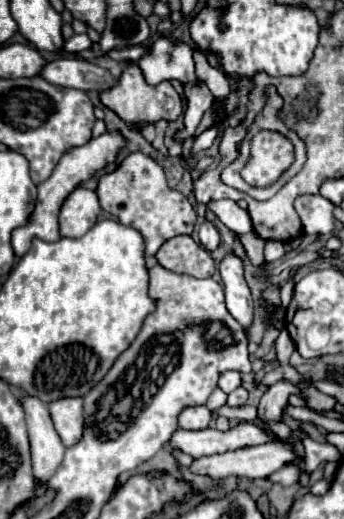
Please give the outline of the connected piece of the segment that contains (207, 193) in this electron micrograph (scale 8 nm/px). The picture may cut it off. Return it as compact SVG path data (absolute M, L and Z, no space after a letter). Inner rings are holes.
M219 162L217 166L211 167L202 172L202 176L194 182L194 198L202 204L208 204L213 200L220 199L231 199L234 201L239 201L240 199L245 199L245 194L240 191L222 184L220 175L222 170L228 166L231 162ZM216 192L220 192L222 196L216 196Z

